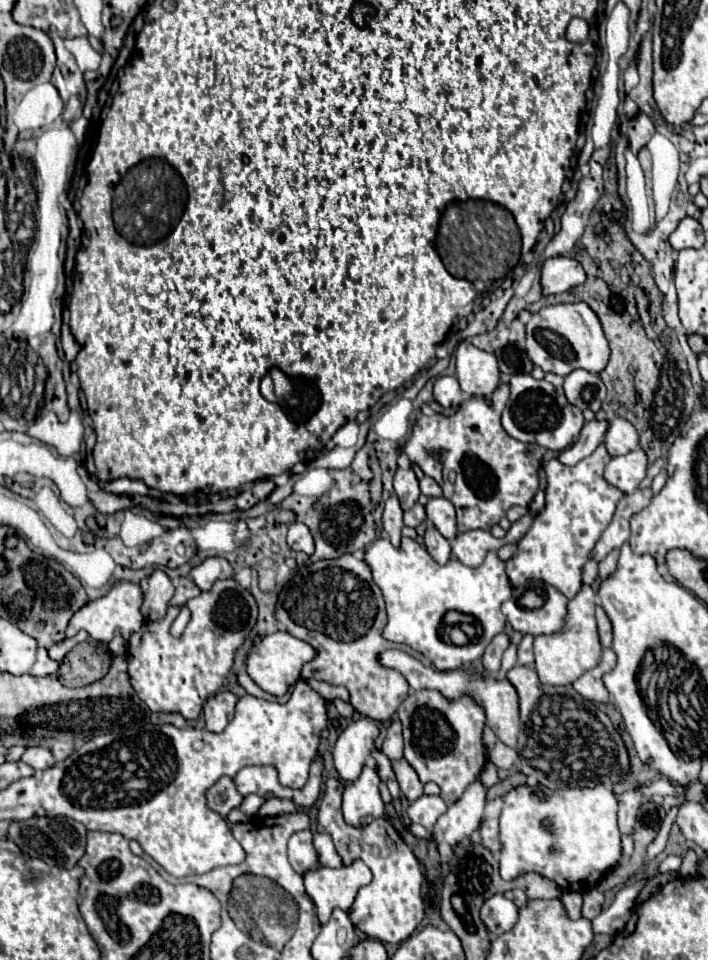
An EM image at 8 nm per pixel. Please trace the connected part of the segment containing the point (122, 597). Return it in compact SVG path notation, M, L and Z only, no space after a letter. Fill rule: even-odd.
M117 581L107 595L97 597L87 601L79 611L75 611L75 615L69 621L69 627L65 631L67 637L73 637L77 631L85 629L93 639L109 643L115 635L121 635L123 639L129 639L131 633L139 631L139 627L143 625L143 615L139 611L141 607L141 599L143 599L143 591L137 583L131 581Z

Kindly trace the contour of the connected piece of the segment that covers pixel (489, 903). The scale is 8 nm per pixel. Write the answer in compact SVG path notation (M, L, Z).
M493 895L481 907L481 921L491 935L501 935L513 929L519 917L519 907L505 895Z

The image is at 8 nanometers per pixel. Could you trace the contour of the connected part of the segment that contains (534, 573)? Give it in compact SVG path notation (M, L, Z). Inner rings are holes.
M603 443L573 467L561 465L557 459L545 463L547 489L545 509L535 517L529 531L517 543L517 553L507 561L507 575L513 587L523 587L527 581L537 579L553 585L567 599L581 587L581 569L589 559L591 547L597 543L603 529L611 523L617 501L623 493L603 479L603 469L609 463Z

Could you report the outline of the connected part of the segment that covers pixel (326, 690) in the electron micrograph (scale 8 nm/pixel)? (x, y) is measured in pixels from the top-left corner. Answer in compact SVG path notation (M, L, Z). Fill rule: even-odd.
M311 679L309 681L311 687L315 691L319 691L327 701L333 701L335 697L343 699L343 701L349 701L349 695L347 695L347 689L345 687L337 687L337 685L331 685L331 683L323 683L323 681L317 681L317 679Z

